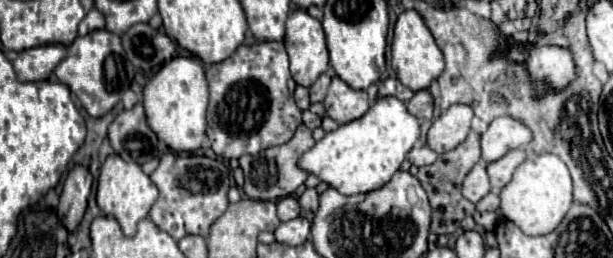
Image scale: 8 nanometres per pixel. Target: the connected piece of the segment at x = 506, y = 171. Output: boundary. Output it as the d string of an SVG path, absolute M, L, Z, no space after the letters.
M512 149L502 159L490 163L488 165L490 187L492 189L502 189L504 185L508 185L508 181L512 179L512 173L516 169L516 165L520 165L520 161L524 161L524 159L526 159L524 149Z

